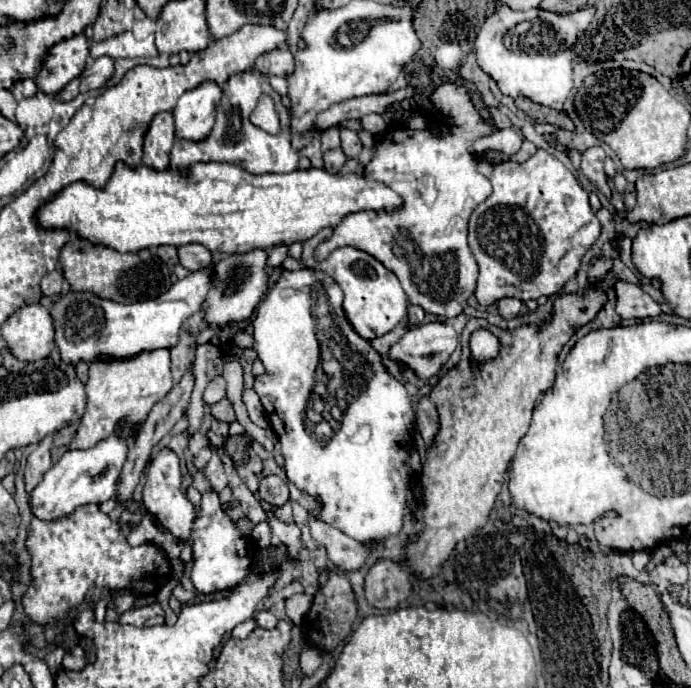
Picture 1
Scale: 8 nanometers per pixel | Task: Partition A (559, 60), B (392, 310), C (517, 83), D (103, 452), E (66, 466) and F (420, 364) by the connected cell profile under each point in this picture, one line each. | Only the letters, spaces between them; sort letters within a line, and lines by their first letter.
A C
B
D E
F

